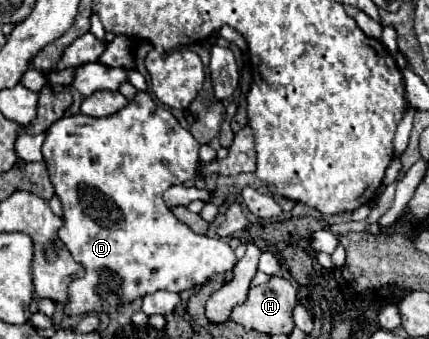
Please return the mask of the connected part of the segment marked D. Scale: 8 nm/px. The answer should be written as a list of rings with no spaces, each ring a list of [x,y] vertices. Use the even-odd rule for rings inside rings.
[[[138,93],[134,101],[110,117],[94,119],[80,113],[62,117],[48,129],[42,153],[56,195],[64,207],[64,227],[58,231],[58,237],[64,241],[74,261],[86,269],[86,275],[70,285],[66,315],[112,313],[120,305],[144,297],[146,293],[160,289],[180,293],[202,285],[216,273],[234,269],[238,257],[224,239],[196,235],[188,225],[180,223],[162,201],[162,193],[168,187],[182,185],[196,177],[200,163],[198,147],[200,143],[192,133],[186,131],[166,107],[156,105],[150,93]]]

